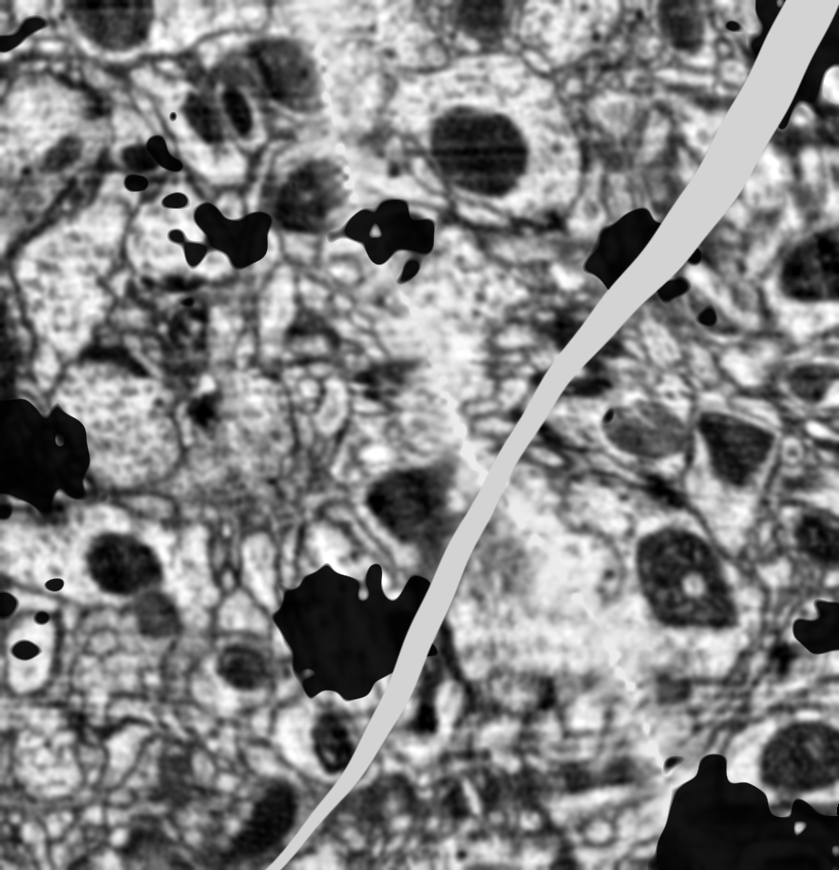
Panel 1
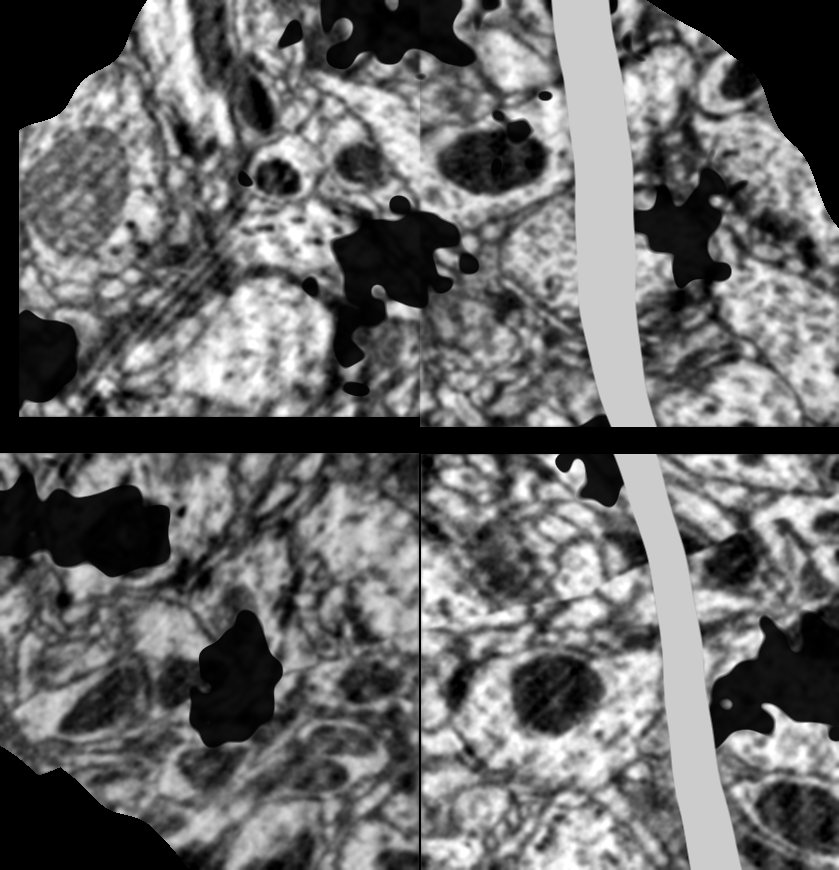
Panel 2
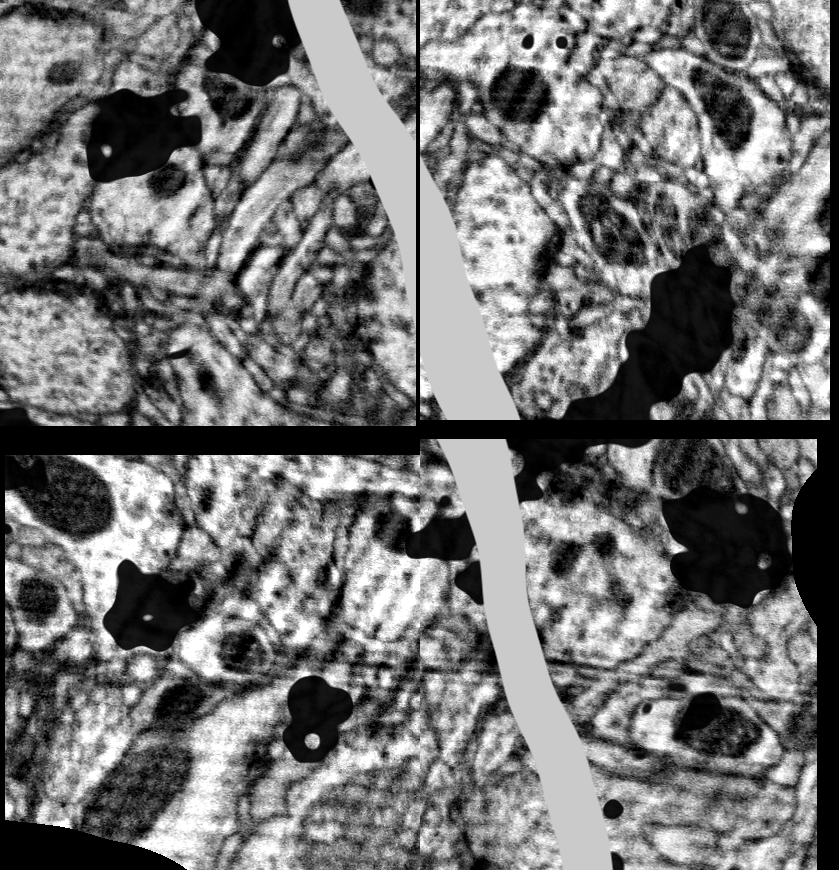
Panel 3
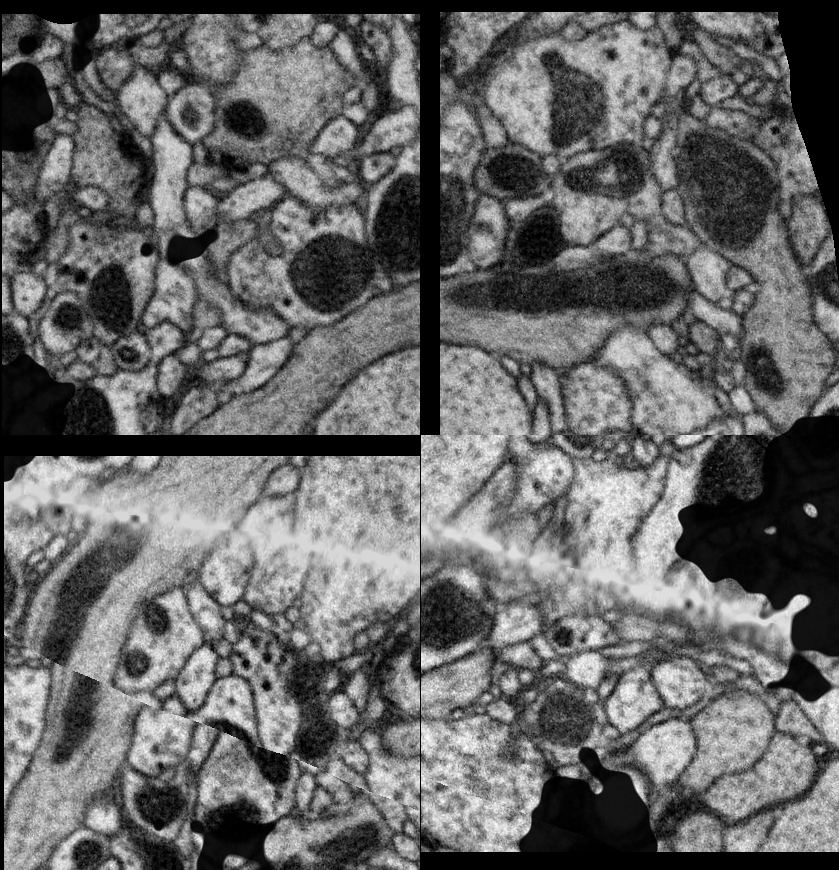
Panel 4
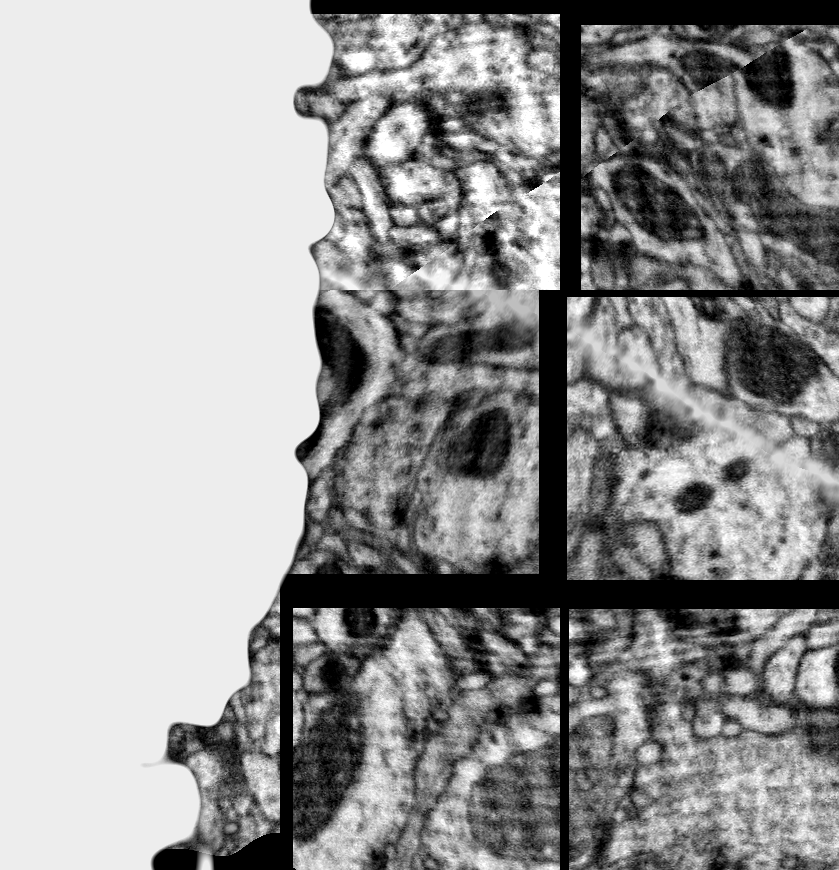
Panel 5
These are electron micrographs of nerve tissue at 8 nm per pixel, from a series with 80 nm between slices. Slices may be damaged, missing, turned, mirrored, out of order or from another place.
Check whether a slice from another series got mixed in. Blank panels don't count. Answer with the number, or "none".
4

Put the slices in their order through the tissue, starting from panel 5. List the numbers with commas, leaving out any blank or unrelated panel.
5, 3, 2, 1

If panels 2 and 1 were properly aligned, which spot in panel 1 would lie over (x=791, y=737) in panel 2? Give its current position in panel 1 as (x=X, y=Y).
(x=376, y=0)

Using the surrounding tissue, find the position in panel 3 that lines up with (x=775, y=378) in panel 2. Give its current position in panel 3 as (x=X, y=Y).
(x=98, y=191)

